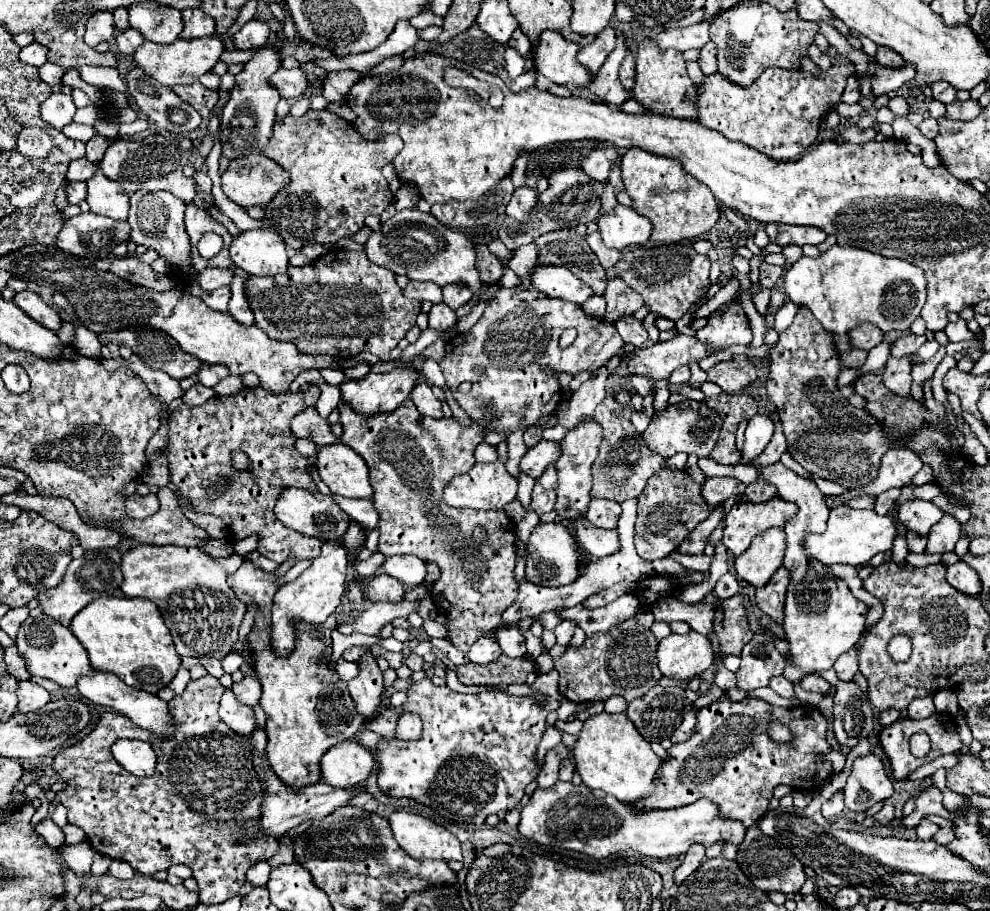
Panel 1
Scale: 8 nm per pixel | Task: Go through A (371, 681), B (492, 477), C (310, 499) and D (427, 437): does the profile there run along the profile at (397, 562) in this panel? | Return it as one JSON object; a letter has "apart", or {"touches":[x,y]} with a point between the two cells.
{"A":"apart","B":"apart","C":"apart","D":{"touches":[408,553]}}

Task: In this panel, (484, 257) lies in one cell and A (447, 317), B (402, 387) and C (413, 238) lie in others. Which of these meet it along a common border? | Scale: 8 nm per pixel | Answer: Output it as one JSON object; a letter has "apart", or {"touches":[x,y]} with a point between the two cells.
{"A":"apart","B":"apart","C":{"touches":[475,262]}}

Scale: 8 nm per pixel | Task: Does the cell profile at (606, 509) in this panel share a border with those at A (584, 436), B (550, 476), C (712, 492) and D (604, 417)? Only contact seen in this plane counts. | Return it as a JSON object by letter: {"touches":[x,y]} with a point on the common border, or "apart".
{"A":{"touches":[587,506]},"B":"apart","C":"apart","D":{"touches":[607,498]}}

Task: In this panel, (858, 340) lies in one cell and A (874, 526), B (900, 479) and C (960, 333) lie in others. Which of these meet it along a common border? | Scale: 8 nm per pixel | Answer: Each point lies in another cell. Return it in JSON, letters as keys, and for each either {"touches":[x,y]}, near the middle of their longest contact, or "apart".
{"A":"apart","B":"apart","C":"apart"}

